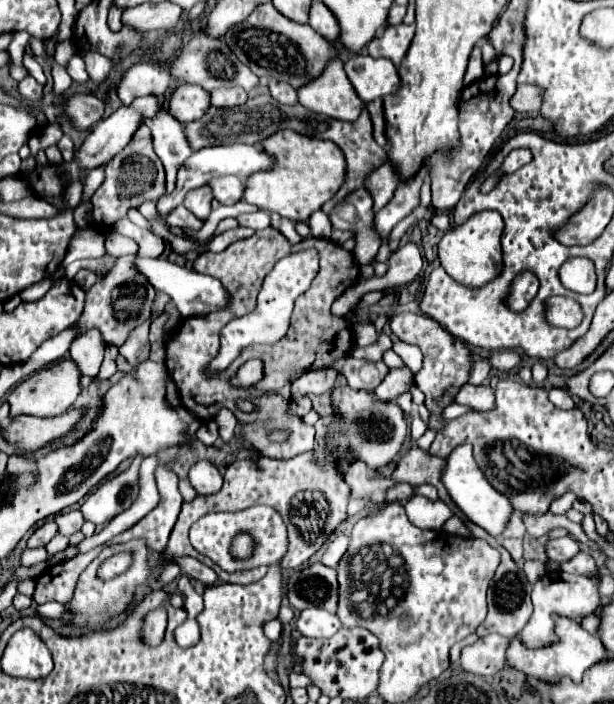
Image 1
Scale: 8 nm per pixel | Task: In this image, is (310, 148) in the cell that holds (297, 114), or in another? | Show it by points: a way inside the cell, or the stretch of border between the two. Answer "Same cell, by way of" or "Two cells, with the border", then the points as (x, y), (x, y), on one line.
Two cells, with the border (265, 141), (274, 133), (285, 130), (292, 130), (308, 137), (330, 140), (336, 143), (345, 153), (347, 164)

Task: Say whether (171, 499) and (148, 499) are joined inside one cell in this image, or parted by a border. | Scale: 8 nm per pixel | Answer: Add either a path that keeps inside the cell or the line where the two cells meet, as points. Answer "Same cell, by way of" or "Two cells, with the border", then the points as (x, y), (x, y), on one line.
Two cells, with the border (135, 524), (138, 524), (138, 521), (141, 521), (142, 517), (145, 517), (152, 509), (155, 509), (160, 502), (161, 495), (157, 486), (156, 472)

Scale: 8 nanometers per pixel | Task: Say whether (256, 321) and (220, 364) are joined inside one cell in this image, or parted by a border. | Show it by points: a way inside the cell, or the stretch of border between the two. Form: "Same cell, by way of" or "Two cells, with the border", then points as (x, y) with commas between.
Same cell, by way of (242, 340)

